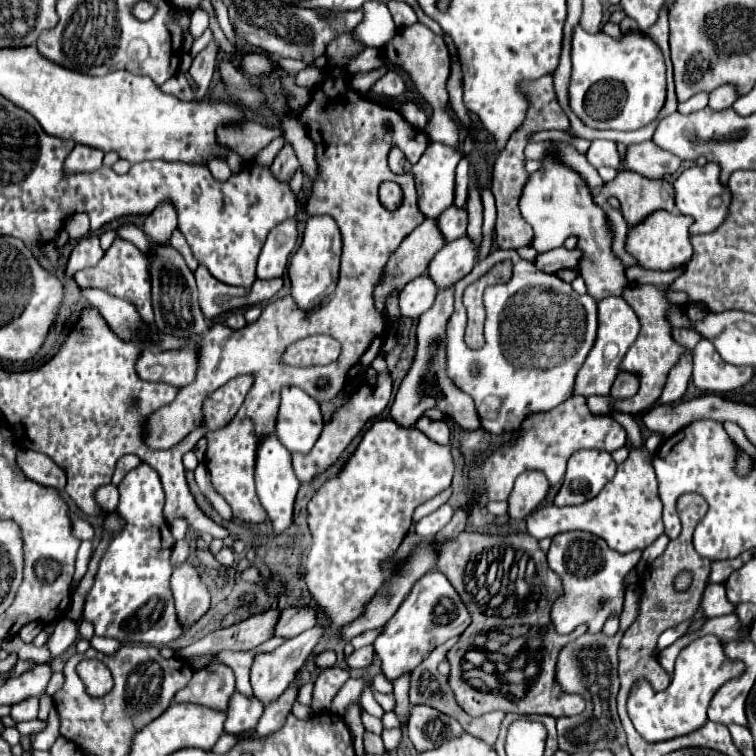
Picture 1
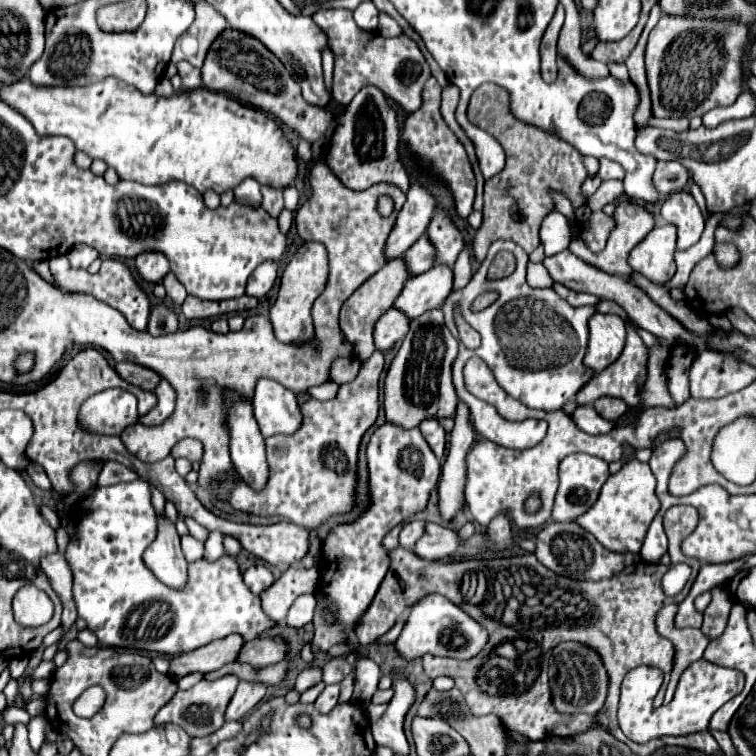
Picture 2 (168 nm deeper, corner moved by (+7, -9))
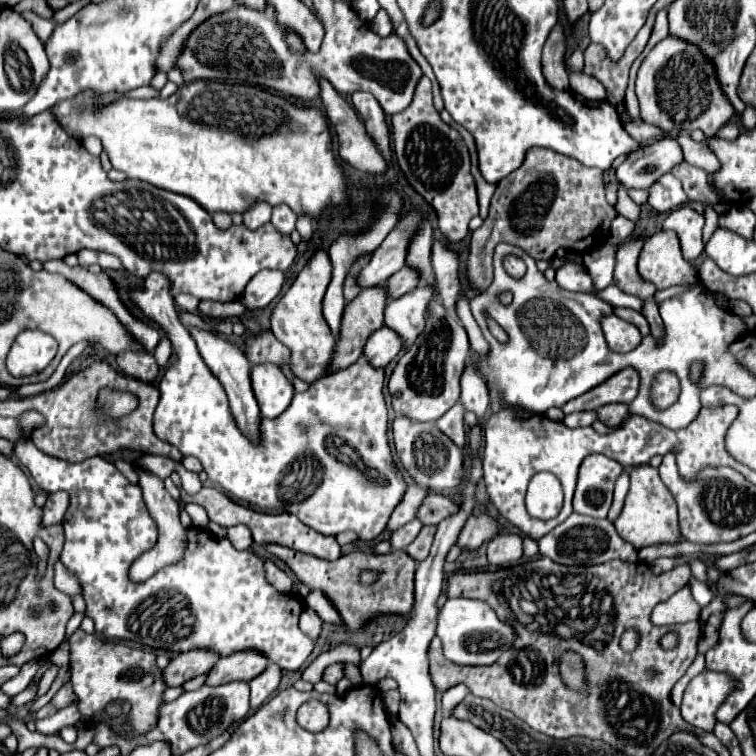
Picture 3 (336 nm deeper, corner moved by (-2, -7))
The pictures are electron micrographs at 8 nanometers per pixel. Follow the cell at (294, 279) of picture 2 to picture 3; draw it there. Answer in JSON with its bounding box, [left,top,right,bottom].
[271,251,335,383]

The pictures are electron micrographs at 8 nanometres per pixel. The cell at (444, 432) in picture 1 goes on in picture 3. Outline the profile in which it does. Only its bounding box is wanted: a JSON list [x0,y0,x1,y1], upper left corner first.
[437,403,467,447]

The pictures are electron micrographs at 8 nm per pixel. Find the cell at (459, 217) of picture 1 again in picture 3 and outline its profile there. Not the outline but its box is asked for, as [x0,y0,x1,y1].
[385,267,419,299]

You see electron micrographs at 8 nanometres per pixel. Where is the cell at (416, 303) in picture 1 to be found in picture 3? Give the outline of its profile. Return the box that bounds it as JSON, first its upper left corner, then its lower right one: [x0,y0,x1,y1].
[363,327,403,369]

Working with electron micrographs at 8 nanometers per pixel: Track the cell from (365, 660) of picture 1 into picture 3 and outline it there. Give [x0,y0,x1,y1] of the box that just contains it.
[323,665,343,685]

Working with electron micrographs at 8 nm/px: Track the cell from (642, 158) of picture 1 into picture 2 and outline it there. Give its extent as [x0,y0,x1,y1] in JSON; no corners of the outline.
[652,161,688,197]

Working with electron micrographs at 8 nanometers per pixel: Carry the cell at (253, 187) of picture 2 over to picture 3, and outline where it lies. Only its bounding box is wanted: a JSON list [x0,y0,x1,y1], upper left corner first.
[243,203,271,231]

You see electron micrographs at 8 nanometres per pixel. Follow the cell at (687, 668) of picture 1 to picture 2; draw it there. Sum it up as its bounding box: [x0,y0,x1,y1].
[618,659,744,743]

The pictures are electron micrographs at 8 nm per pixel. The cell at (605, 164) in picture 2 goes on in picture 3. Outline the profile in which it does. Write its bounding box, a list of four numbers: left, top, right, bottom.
[615,137,683,189]

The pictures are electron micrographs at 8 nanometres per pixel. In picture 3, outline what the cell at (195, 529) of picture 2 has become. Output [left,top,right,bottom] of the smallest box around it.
[185,505,209,527]

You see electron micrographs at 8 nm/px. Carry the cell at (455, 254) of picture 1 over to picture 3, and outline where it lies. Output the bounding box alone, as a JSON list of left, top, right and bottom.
[385,285,433,347]

